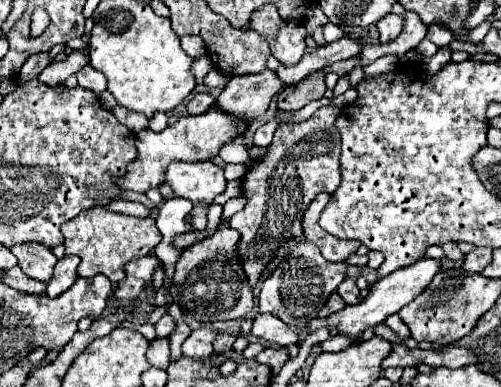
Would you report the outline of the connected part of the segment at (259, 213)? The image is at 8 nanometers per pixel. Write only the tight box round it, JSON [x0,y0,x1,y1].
[231,105,341,287]

